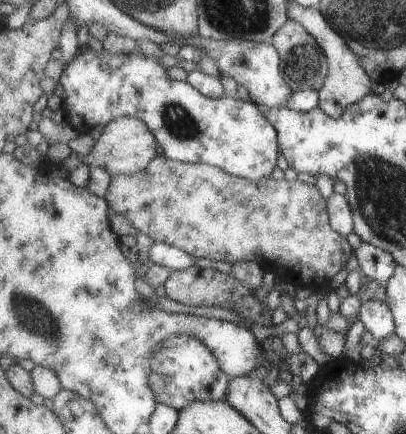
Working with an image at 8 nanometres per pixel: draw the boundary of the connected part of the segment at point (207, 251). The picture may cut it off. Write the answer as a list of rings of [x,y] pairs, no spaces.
[[[158,155],[147,169],[144,169],[139,173],[117,174],[116,176],[113,176],[112,186],[106,195],[106,200],[110,203],[111,208],[114,209],[116,213],[126,218],[128,223],[130,223],[130,225],[137,231],[149,236],[154,243],[168,243],[168,245],[185,250],[194,258],[201,257],[214,259],[229,264],[234,264],[239,260],[245,260],[255,263],[255,265],[260,266],[264,271],[273,271],[276,275],[278,271],[282,271],[282,275],[284,275],[286,279],[294,281],[294,287],[302,285],[303,287],[310,287],[314,291],[324,289],[328,286],[329,282],[340,273],[340,271],[347,268],[350,257],[353,257],[354,255],[354,250],[350,247],[348,239],[345,239],[341,234],[338,234],[331,225],[329,204],[326,197],[322,197],[322,193],[320,193],[320,189],[318,189],[316,185],[309,185],[308,183],[302,183],[302,181],[298,180],[285,181],[284,179],[276,180],[265,178],[259,181],[251,181],[245,178],[233,177],[226,173],[225,170],[209,164],[178,162],[177,160],[169,159],[165,155],[162,155],[162,157]]]

